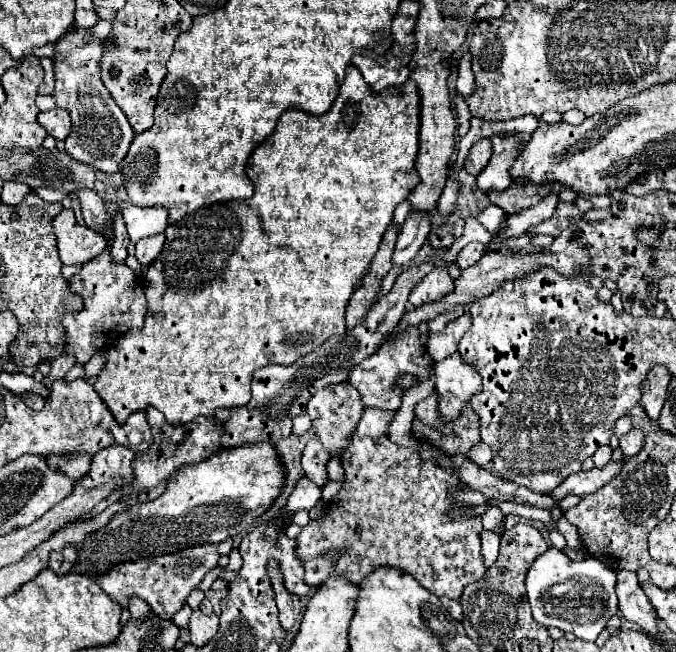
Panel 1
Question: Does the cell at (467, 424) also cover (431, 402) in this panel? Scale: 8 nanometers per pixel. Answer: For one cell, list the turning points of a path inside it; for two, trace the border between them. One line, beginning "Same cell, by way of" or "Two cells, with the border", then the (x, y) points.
Two cells, with the border (416, 417), (420, 418), (423, 422), (425, 422), (426, 425), (438, 427), (438, 411)

